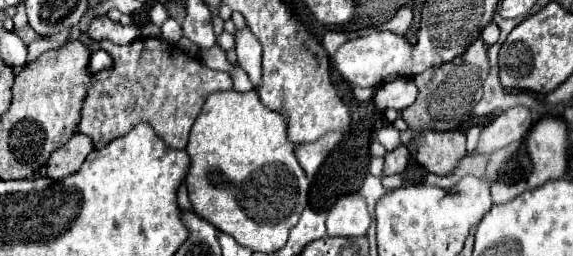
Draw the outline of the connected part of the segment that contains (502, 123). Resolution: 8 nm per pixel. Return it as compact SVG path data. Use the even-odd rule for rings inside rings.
M523 106L509 108L507 112L497 116L491 124L487 124L481 130L481 138L475 148L475 154L489 156L489 154L509 146L511 142L521 140L527 134L527 130L531 128L531 124L533 124L533 116L527 108L523 108Z

